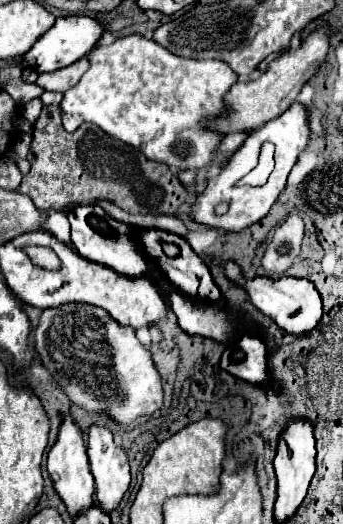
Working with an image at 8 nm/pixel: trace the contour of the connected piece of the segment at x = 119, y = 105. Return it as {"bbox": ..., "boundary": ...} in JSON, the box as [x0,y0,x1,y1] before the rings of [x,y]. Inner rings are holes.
{"bbox":[59,35,237,169],"boundary":[[[141,35],[119,37],[109,47],[95,47],[95,51],[87,55],[87,59],[89,69],[83,73],[81,81],[75,87],[63,93],[63,99],[59,103],[63,115],[63,129],[67,133],[75,131],[81,123],[95,123],[107,135],[131,147],[137,147],[145,153],[147,159],[161,161],[171,169],[199,169],[213,159],[221,135],[203,129],[201,121],[207,117],[215,119],[215,115],[223,111],[223,95],[237,81],[237,75],[231,71],[231,67],[227,67],[227,63],[221,63],[217,59],[195,61],[175,57],[159,43]]]}

